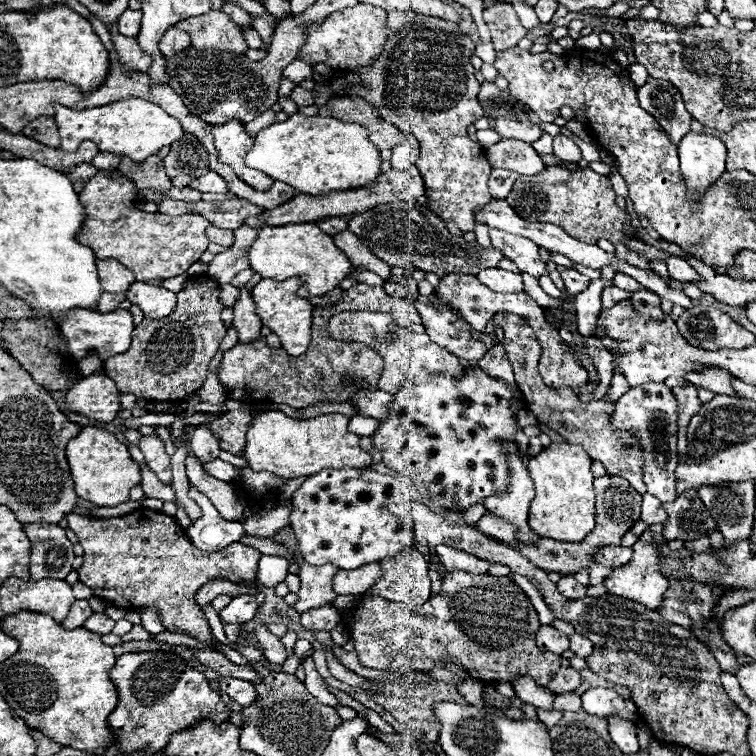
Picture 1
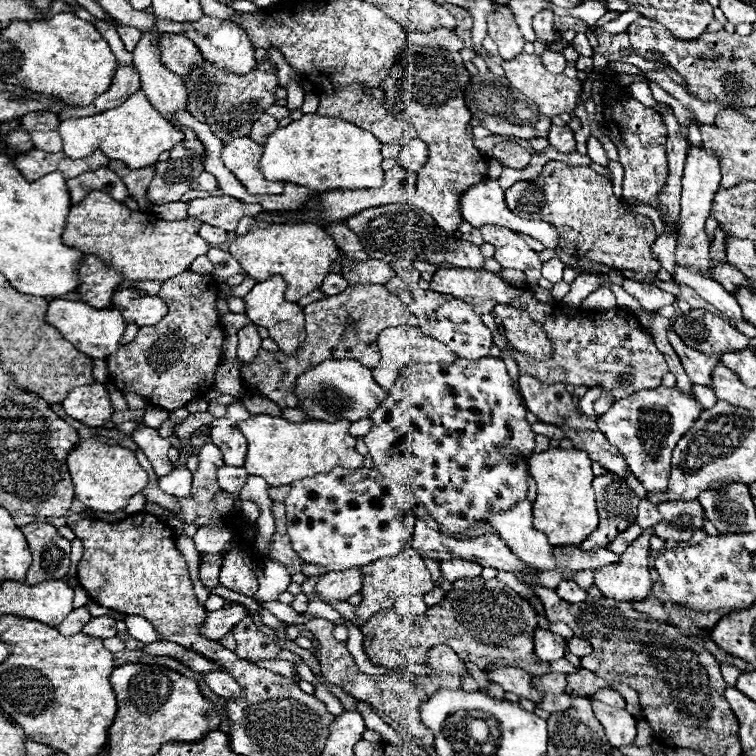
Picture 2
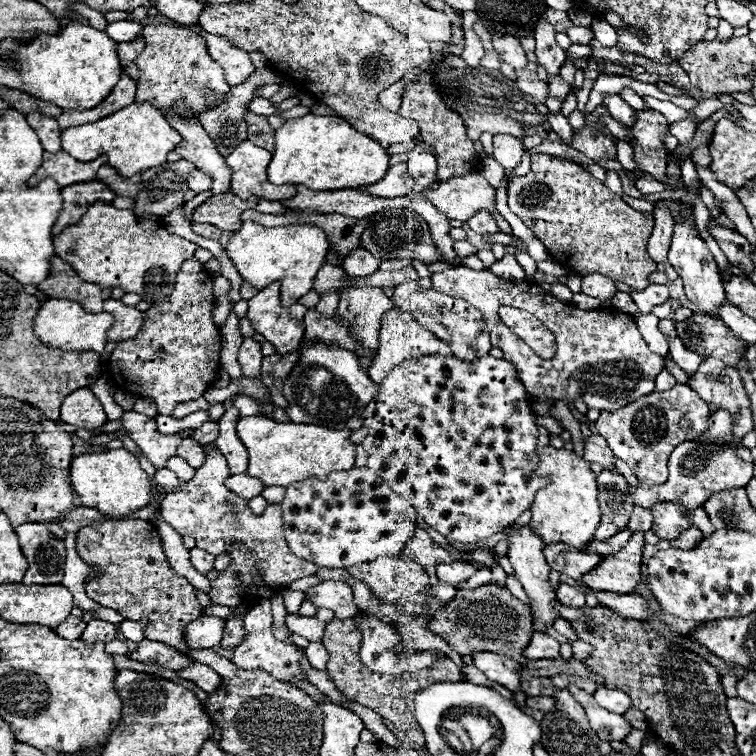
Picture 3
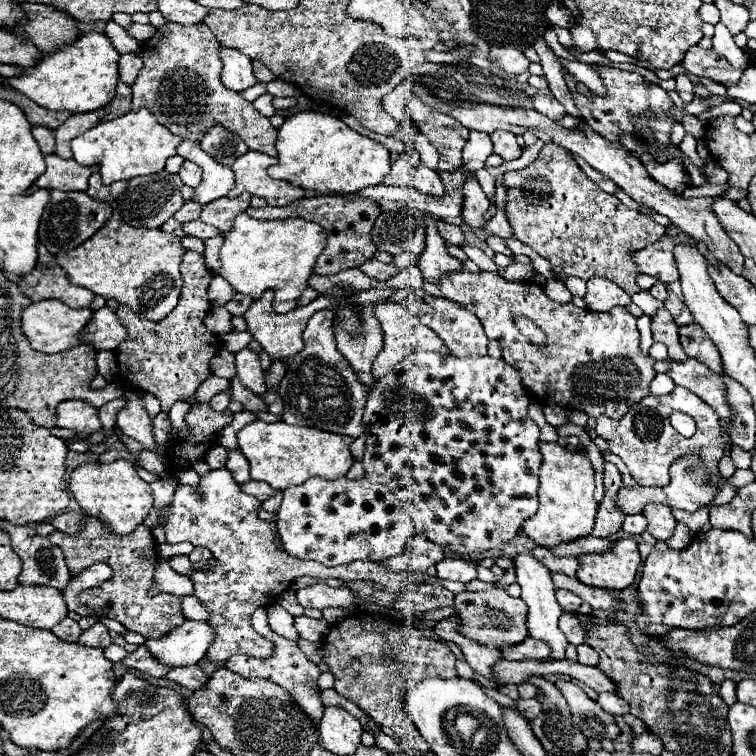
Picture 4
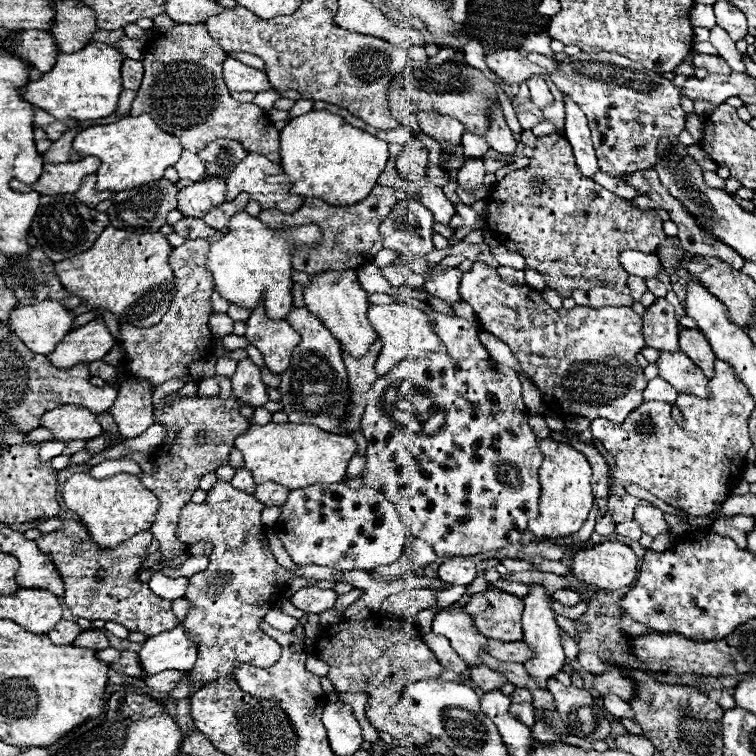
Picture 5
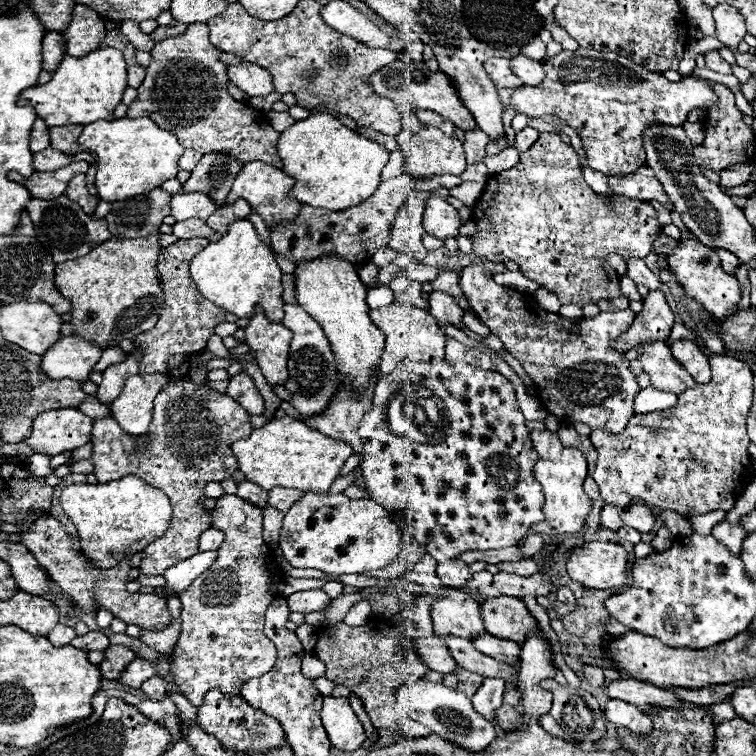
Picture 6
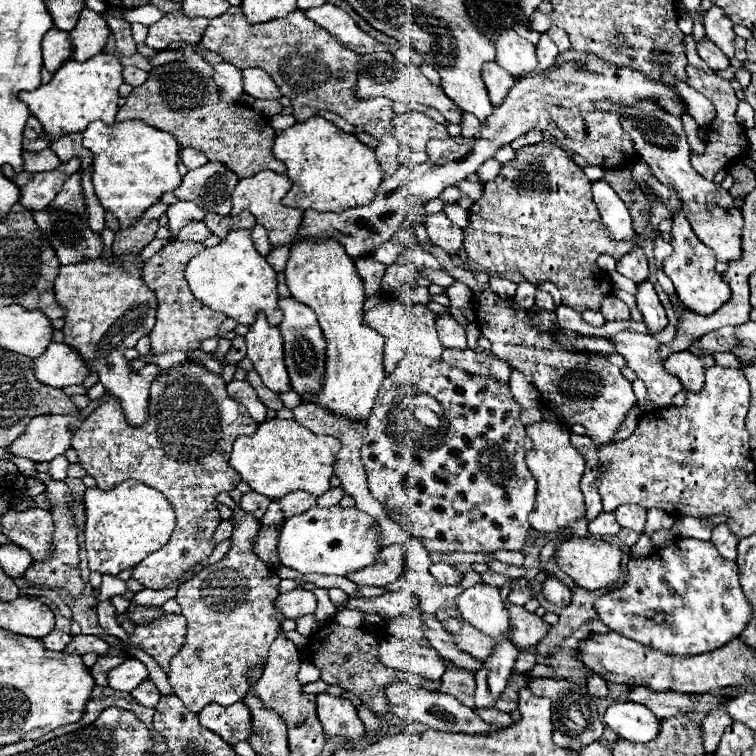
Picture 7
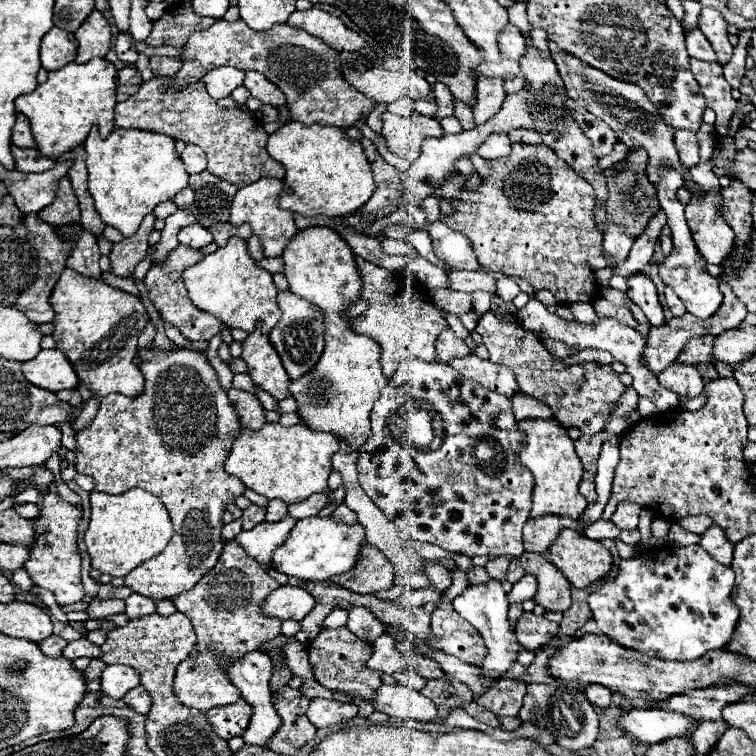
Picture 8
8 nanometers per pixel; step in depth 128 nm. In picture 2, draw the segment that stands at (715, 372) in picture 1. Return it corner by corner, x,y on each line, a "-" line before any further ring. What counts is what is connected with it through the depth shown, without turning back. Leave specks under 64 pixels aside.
672,326
668,328
668,340
670,340
672,348
676,350
676,354
680,356
682,366
684,366
688,378
692,380
692,384
712,386
712,370
718,366
718,358
712,358
710,354
700,354
696,350
692,350
690,346
684,346
684,342
672,330

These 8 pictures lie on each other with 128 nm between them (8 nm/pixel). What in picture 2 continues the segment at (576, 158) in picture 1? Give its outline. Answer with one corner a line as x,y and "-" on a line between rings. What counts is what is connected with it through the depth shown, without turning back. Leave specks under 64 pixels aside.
554,124
550,126
548,142
550,142
550,146
554,146
562,154
572,154
576,150
576,140
574,140
572,130
566,130
566,128
560,128

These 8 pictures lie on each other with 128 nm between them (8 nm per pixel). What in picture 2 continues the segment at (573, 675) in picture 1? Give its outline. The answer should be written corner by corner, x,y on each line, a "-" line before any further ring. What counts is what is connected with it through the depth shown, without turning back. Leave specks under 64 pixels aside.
550,672
540,678
532,678
532,684
544,694
564,694
564,688
568,682
566,682
566,674

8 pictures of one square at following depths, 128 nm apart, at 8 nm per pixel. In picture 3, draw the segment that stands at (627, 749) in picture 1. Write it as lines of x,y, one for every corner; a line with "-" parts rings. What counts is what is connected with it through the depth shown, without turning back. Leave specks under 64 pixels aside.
570,686
568,690
584,706
584,710
588,714
588,720
590,720
590,726
596,730
600,740
606,740
606,742
624,740
630,734
632,726
622,714
612,714
612,712
604,710
602,706
596,706
594,696
584,692
584,690
580,690
578,686

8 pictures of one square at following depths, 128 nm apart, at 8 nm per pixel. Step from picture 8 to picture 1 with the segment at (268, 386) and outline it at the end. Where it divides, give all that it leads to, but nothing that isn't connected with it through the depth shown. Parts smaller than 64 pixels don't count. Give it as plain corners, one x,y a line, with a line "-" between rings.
262,278
254,288
252,288
252,298
256,302
256,312
262,320
264,326
268,326
274,334
280,336
282,348
290,356
300,356
308,350
310,346
310,324
312,324
312,310
314,306
306,300
300,298
296,292
300,288
298,278
288,278
288,280
272,280
272,278

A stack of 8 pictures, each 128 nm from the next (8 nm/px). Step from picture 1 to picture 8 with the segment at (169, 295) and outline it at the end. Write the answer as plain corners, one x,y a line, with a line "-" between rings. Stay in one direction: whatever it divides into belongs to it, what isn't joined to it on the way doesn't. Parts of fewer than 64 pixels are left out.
58,348
40,350
40,354
34,360
28,360
22,364
22,370
28,382
50,392
78,386
78,376
72,364

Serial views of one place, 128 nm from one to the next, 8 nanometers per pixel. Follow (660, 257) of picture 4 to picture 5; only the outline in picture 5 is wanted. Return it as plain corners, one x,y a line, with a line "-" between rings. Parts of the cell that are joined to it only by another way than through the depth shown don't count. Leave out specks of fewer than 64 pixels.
624,250
620,254
620,262
628,274
640,278
658,278
658,272
662,270
662,262
656,252
644,254
638,250

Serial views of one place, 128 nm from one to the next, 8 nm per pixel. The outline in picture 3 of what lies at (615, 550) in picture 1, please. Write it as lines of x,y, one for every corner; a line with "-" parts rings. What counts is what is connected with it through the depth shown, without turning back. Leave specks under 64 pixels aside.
552,544
544,548
544,556
552,570
558,570
570,578
582,578
582,574
594,570
604,556
588,554
582,550
572,550
572,546

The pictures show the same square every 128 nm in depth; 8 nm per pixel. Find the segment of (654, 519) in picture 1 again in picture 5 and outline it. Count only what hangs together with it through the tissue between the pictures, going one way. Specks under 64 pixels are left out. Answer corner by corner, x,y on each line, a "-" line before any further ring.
628,520
628,522
618,524
618,526
616,526
616,532
622,534
622,536
628,536
628,538
632,538
632,540
640,540
640,536
642,536
642,530
640,530
640,526
636,524
636,520

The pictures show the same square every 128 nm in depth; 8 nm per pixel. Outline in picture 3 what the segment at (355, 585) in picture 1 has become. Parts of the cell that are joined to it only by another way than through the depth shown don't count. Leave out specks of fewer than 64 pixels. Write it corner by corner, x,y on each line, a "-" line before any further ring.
324,580
308,588
306,598
318,608
332,610
336,620
348,620
358,610
352,598
352,588
344,580

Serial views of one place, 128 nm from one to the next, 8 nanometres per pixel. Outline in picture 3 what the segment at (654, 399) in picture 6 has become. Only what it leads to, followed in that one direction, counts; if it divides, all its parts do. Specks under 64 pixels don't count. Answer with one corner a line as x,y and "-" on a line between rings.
662,372
658,378
656,378
656,392
664,392
664,390
670,390
672,386
676,386
676,378
670,374
670,372

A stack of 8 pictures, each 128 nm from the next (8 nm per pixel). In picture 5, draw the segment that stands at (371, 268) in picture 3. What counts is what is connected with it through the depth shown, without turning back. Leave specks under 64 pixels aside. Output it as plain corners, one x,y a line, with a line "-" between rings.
390,264
390,266
384,266
380,272
390,282
392,288
404,286
406,280
410,278
410,274
412,274
412,270
406,264

